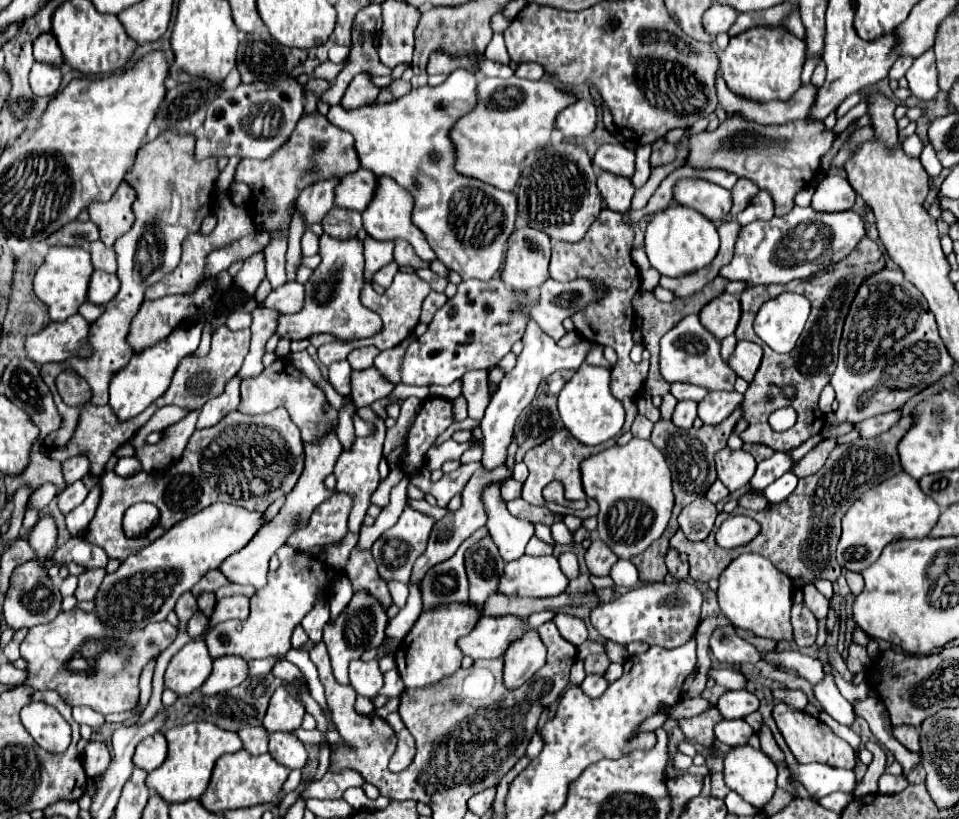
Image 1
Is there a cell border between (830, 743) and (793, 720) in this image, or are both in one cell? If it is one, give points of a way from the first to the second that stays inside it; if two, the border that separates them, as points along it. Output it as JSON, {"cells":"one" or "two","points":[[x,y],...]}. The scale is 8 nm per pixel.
{"cells":"one","points":[[792,722]]}

